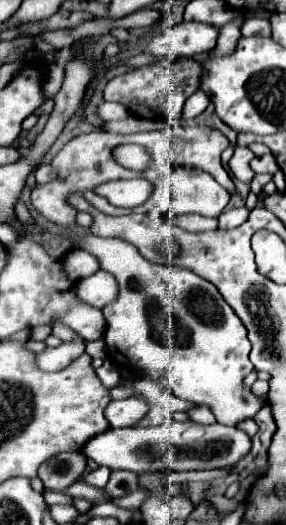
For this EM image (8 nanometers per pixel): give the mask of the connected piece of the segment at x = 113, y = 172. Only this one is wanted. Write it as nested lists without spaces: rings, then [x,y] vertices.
[[[97,131],[97,133],[87,133],[87,135],[79,135],[73,137],[67,145],[61,147],[61,151],[53,157],[51,167],[55,171],[53,181],[45,183],[45,185],[35,185],[31,191],[31,203],[33,207],[51,223],[61,225],[61,227],[73,227],[75,225],[75,217],[77,217],[77,209],[67,205],[67,195],[69,193],[77,193],[81,191],[87,201],[99,209],[105,215],[127,215],[133,213],[133,209],[119,209],[119,207],[111,207],[107,199],[97,199],[97,195],[91,191],[93,187],[97,187],[99,183],[107,183],[107,181],[117,181],[117,179],[135,179],[135,177],[143,177],[143,171],[131,171],[121,167],[115,159],[113,159],[113,149],[117,145],[123,143],[135,143],[135,145],[143,145],[145,149],[153,149],[153,131],[151,133],[135,133],[135,135],[117,135],[117,133],[107,133],[107,131]]]

